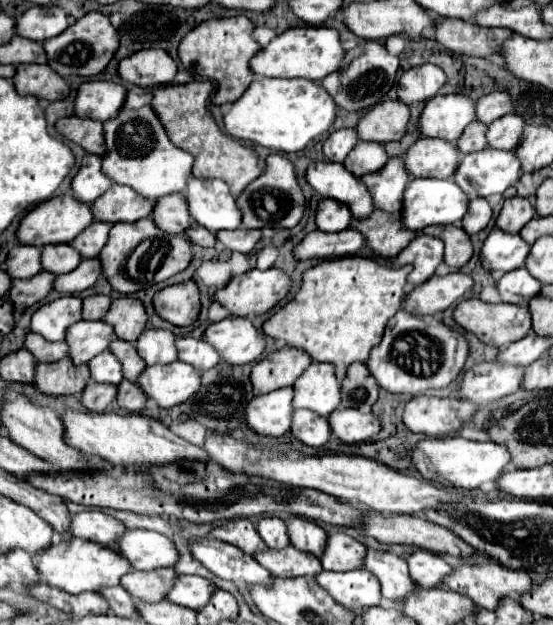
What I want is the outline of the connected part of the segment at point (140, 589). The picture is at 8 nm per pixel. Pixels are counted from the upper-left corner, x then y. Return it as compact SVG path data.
M155 569L155 571L133 571L125 573L121 585L137 599L143 601L161 601L165 599L165 593L171 589L177 573L175 569Z

